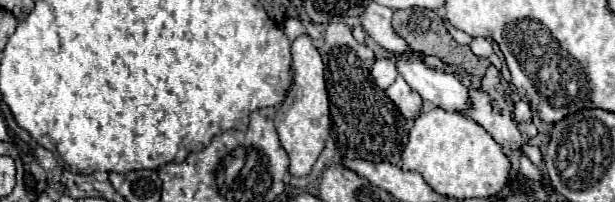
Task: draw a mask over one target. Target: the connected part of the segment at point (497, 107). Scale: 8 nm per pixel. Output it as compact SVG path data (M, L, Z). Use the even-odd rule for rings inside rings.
M490 66L490 68L486 70L486 74L484 74L484 78L482 78L480 90L470 90L472 108L470 108L468 112L464 112L464 114L468 114L474 122L478 122L478 124L480 124L498 144L502 144L504 148L522 150L522 152L542 170L542 168L544 168L542 152L540 152L540 148L534 148L534 146L530 146L528 142L524 142L524 138L522 138L522 134L520 134L520 130L518 130L518 124L516 124L514 118L512 118L512 102L504 96L504 90L502 90L502 86L500 86L500 82L498 82L498 76L500 76L498 68Z

